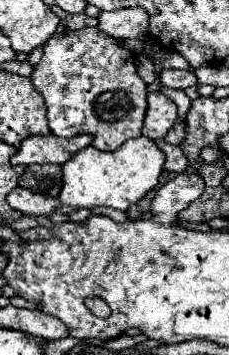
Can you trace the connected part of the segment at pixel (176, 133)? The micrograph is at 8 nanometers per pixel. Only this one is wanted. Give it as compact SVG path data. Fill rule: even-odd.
M178 120L178 122L174 124L174 128L168 132L168 136L166 136L164 140L170 142L170 144L178 144L178 146L180 146L182 140L184 140L184 134L186 134L186 132L182 132L182 130L184 130L184 126L182 126L182 122Z

